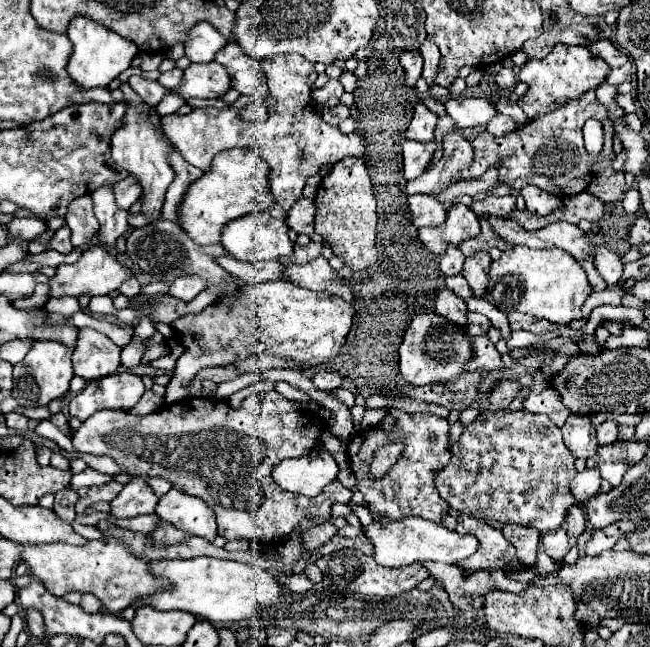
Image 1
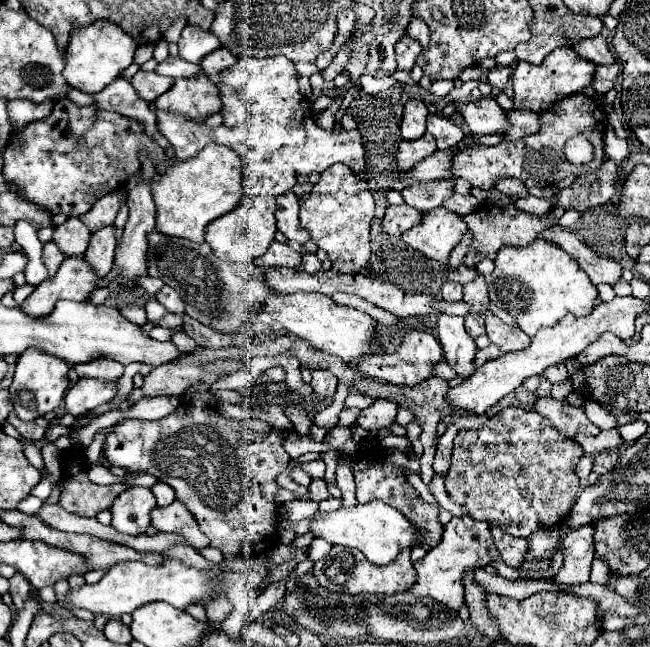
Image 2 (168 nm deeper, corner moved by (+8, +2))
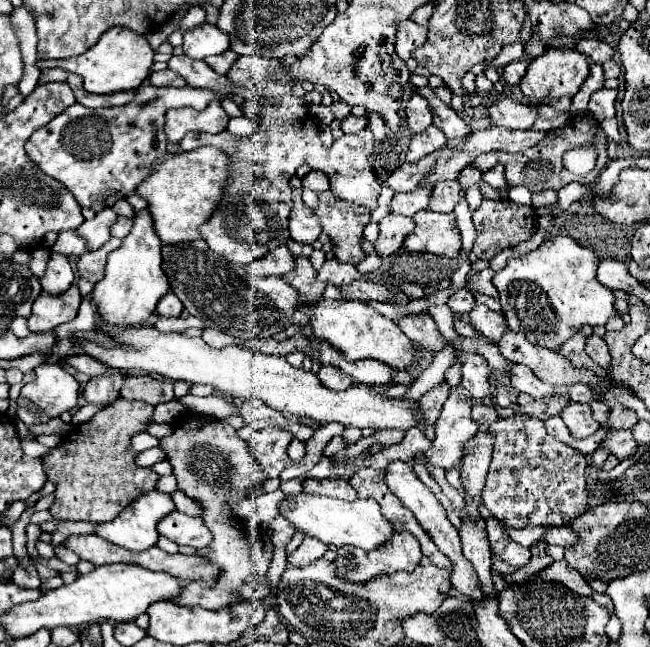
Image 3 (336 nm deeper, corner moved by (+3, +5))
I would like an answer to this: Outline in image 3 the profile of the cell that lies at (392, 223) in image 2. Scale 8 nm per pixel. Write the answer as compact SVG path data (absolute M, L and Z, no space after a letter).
M386 215L380 221L380 237L376 241L376 251L378 255L386 257L396 253L402 247L402 241L406 239L406 235L410 235L410 231L414 229L414 219L412 217L404 217L404 215Z

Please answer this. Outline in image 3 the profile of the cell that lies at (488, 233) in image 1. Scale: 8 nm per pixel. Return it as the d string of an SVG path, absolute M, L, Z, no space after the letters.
M484 199L482 205L474 211L474 217L472 217L474 219L474 227L478 231L478 237L476 237L476 243L474 243L470 259L472 261L478 261L478 259L490 261L502 249L516 247L518 243L530 239L532 227L534 227L534 217L535 210L532 206L517 205L506 201L506 199L500 199L500 201Z

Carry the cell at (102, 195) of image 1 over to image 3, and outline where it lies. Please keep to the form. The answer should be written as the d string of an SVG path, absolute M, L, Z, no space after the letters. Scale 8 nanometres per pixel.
M112 237L112 239L110 239L108 243L104 243L100 249L84 253L84 255L80 257L80 261L78 261L78 273L80 273L80 277L84 277L84 279L88 279L88 281L92 281L92 283L100 281L100 279L104 277L104 267L106 267L106 257L108 257L108 253L114 251L114 249L118 249L118 247L120 247L120 239Z

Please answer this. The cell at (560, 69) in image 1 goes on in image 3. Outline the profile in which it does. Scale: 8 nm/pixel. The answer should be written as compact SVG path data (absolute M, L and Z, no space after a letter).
M546 49L540 57L536 57L530 65L526 75L520 79L520 89L526 99L540 101L540 99L558 99L558 97L574 97L582 83L588 77L588 59L582 57L576 49Z

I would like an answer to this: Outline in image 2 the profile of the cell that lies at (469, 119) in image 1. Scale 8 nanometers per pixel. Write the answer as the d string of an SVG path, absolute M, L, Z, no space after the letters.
M491 96L465 104L461 116L467 122L471 134L505 134L511 126L507 112Z

